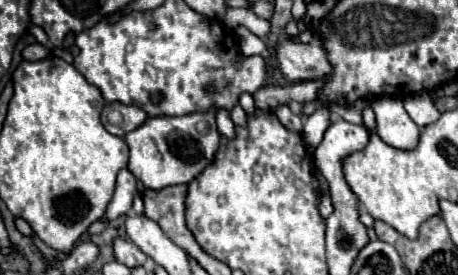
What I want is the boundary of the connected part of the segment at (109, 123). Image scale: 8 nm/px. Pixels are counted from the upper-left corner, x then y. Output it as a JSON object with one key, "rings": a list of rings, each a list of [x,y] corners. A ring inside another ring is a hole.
{"rings":[[[112,102],[106,104],[102,110],[102,123],[106,130],[114,136],[124,136],[130,130],[138,128],[140,124],[144,124],[144,120],[148,118],[148,114],[138,108],[138,106],[126,106],[120,102]]]}

